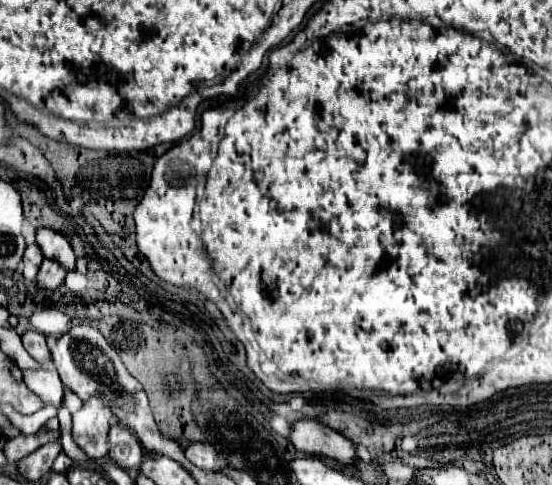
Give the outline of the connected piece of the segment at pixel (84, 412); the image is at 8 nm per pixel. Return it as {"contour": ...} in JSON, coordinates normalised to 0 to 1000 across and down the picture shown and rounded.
{"contour":[[[176,821],[154,829],[150,841],[132,854],[132,907],[168,948],[194,944],[197,866],[201,866],[197,837],[187,837],[187,829]]]}

